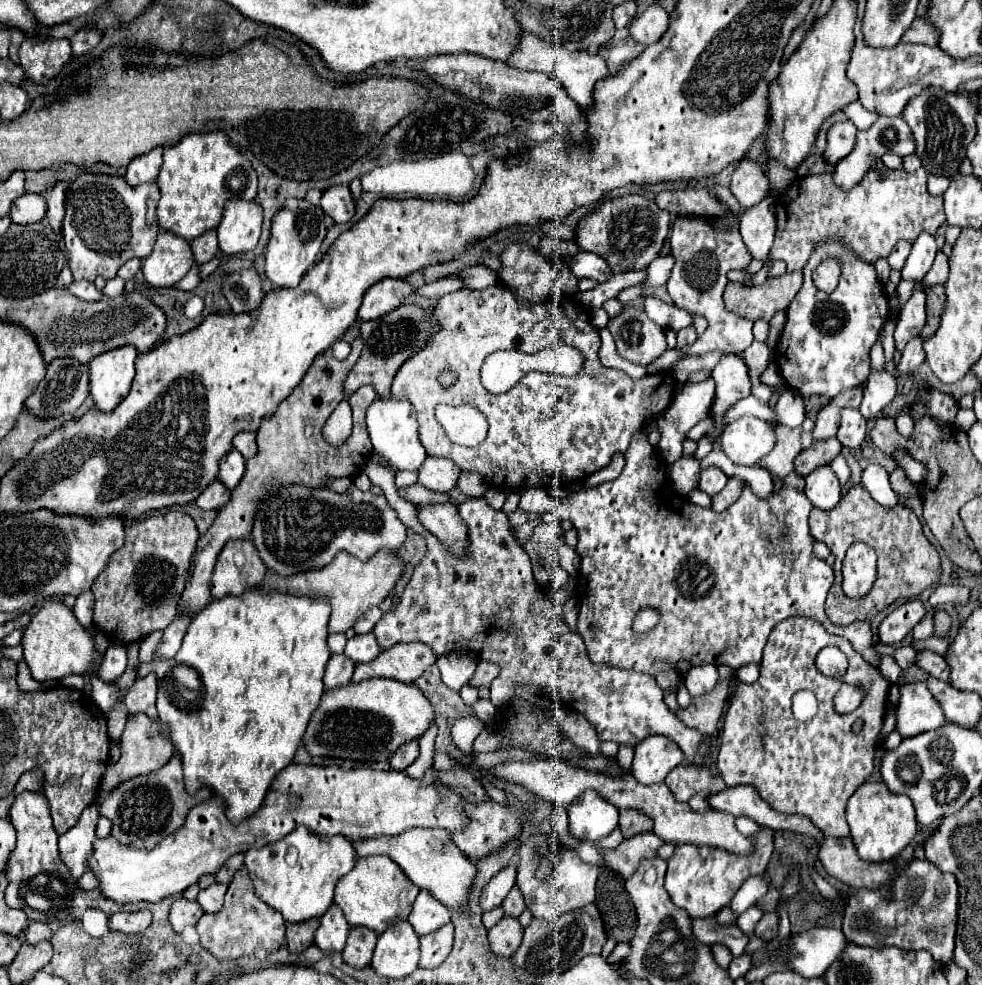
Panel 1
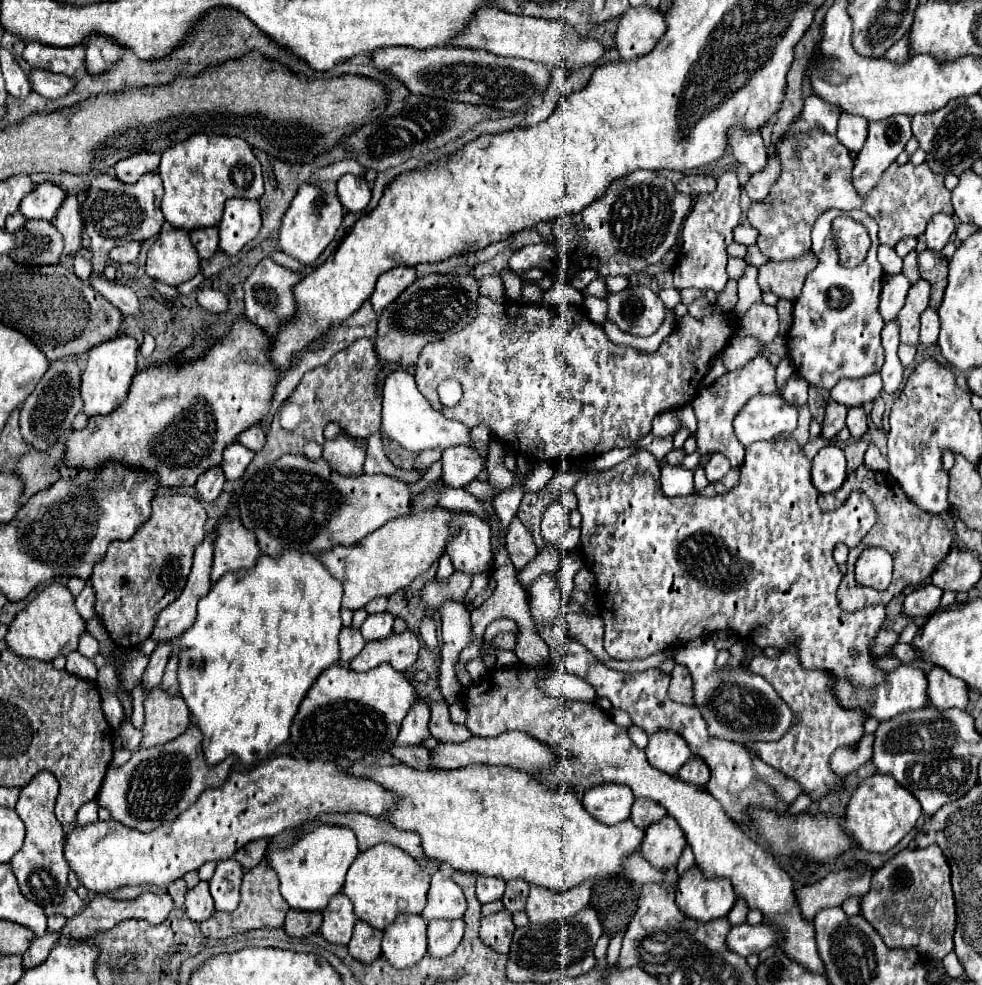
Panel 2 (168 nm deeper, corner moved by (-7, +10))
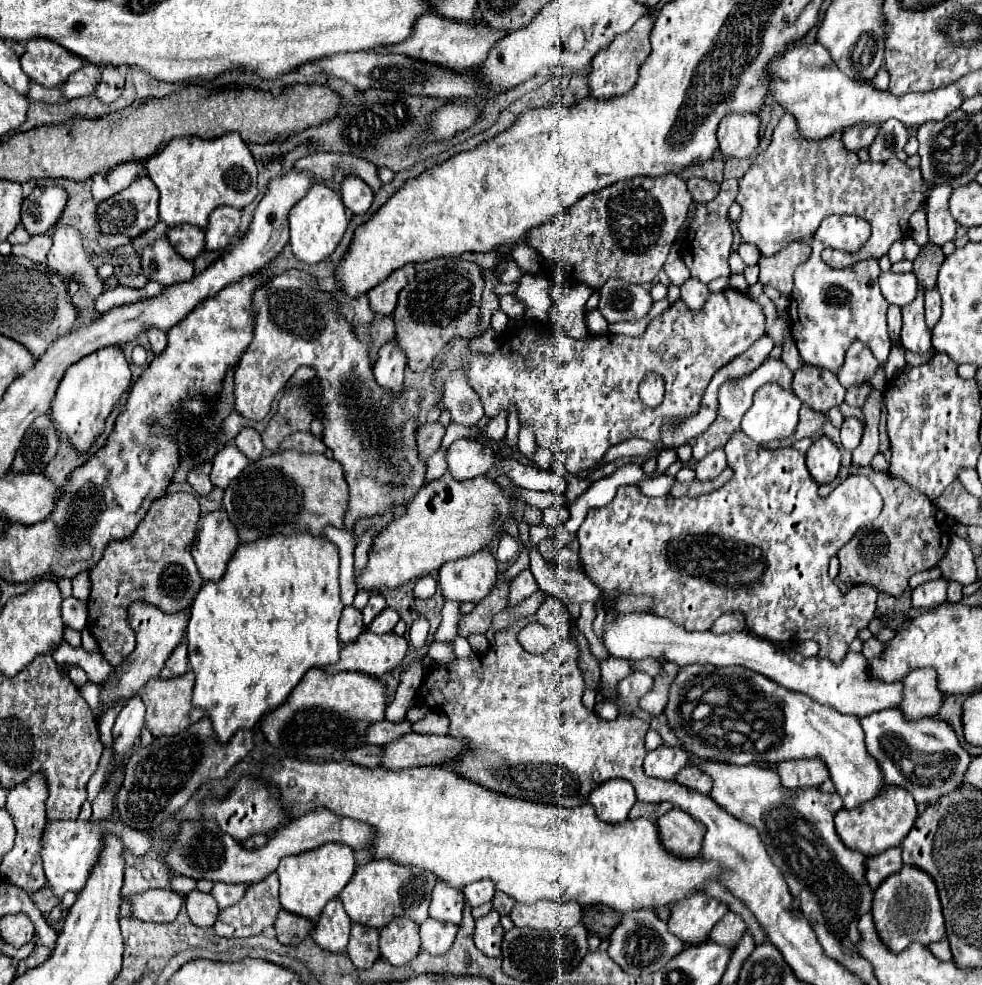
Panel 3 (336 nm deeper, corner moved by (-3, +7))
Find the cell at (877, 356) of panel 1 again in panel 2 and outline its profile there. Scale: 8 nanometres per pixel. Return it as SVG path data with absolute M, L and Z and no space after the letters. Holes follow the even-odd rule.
M902 273L894 277L890 275L884 277L884 289L880 295L880 315L886 323L894 321L896 313L902 309L908 289L910 289L910 283Z

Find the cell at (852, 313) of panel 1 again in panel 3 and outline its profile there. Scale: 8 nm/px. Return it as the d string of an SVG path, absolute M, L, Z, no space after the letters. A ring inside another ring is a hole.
M828 216L820 224L812 238L810 258L794 272L794 290L788 308L792 338L804 362L812 366L824 366L832 372L838 372L846 350L854 340L868 344L878 364L886 364L890 352L890 336L886 330L888 302L884 300L878 286L878 278L882 274L878 260L868 258L844 270L836 270L830 268L820 256L824 248L848 248L846 236L856 236L854 232L862 232L864 240L868 240L868 222L860 220L858 216Z

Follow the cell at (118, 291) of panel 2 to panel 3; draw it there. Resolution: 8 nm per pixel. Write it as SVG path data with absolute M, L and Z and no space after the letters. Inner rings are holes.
M148 330L148 340L150 340L150 346L154 350L154 354L162 354L166 344L168 344L168 338L166 338L166 332L160 332L160 330Z

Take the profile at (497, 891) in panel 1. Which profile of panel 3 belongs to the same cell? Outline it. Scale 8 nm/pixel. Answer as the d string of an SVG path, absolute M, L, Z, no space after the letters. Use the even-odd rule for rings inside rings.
M478 880L478 882L472 882L468 886L464 886L464 894L466 894L466 902L470 906L480 906L484 902L490 902L494 898L494 884L490 880Z

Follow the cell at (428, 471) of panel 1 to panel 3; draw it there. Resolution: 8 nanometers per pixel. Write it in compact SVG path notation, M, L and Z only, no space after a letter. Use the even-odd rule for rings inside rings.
M460 438L448 448L448 470L456 480L470 480L486 474L494 466L498 452L492 442Z

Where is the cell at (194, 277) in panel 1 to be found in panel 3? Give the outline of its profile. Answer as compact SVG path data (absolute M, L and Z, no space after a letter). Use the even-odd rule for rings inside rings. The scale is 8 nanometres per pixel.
M118 264L114 266L114 276L118 278L118 281L120 282L120 284L124 286L128 286L128 287L133 287L133 288L144 287L149 281L148 278L146 278L142 274L139 274L134 277L129 277L129 276L122 274L122 270L120 270L120 266L118 266Z

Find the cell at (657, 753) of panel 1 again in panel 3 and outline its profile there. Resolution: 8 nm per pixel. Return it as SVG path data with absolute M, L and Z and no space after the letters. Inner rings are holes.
M660 746L648 752L644 760L644 772L650 778L674 780L676 774L688 764L688 754L680 746Z

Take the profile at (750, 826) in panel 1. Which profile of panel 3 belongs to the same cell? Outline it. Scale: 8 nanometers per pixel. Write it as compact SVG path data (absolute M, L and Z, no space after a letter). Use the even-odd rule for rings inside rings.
M690 664L690 666L684 666L680 668L680 672L676 674L676 680L670 684L670 694L668 694L668 704L662 712L668 720L668 726L672 728L672 732L676 734L676 738L680 740L680 746L686 748L686 752L696 760L696 762L702 762L702 760L716 760L716 762L728 762L728 764L768 764L768 766L776 766L778 762L784 762L784 760L792 759L813 759L819 758L824 760L824 764L828 766L830 778L832 782L836 784L836 792L842 796L844 800L844 808L856 808L868 800L872 800L874 796L880 794L880 790L886 786L884 782L884 774L878 766L878 762L874 760L874 756L868 754L866 750L866 742L864 742L864 731L860 728L860 722L856 720L856 716L846 716L846 714L840 714L836 712L834 708L828 708L828 706L822 706L818 704L816 700L812 700L810 696L802 694L802 692L794 692L794 690L788 690L780 684L776 684L774 680L758 674L758 672L750 672L748 668L740 668L740 666L726 666L726 668L720 668L720 666L712 666L712 664Z

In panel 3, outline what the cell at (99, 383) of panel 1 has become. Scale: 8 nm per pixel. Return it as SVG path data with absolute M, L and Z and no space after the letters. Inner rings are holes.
M116 346L96 350L78 360L76 364L72 364L64 372L50 406L50 418L54 422L60 440L70 442L70 446L78 454L86 454L96 442L96 438L104 432L106 418L114 410L120 396L130 388L130 382L132 382L130 364L124 352Z

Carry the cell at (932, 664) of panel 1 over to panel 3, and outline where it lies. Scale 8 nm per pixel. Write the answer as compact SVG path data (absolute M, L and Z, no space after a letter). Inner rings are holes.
M870 638L870 640L866 640L866 642L862 644L862 656L866 656L868 660L872 660L872 658L878 656L878 654L882 654L882 650L884 650L884 644L878 642L876 638Z

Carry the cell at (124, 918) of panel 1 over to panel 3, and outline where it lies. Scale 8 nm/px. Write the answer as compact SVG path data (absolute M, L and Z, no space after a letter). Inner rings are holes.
M148 890L130 896L132 916L146 922L174 922L186 896L174 890Z

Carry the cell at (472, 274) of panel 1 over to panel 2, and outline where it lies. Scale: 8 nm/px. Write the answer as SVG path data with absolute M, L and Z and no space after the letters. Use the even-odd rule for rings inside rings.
M502 269L498 275L500 275L502 283L504 283L506 297L510 301L520 301L520 285L522 285L522 279L512 269Z

